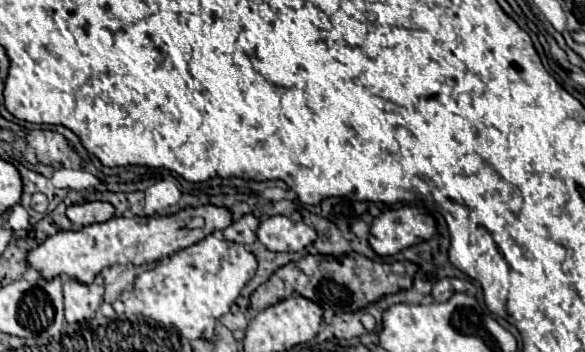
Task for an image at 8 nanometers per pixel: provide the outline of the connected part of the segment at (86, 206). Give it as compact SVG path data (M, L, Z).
M84 202L84 204L72 204L66 210L66 216L70 222L88 226L96 222L106 222L114 216L114 206L110 202Z

